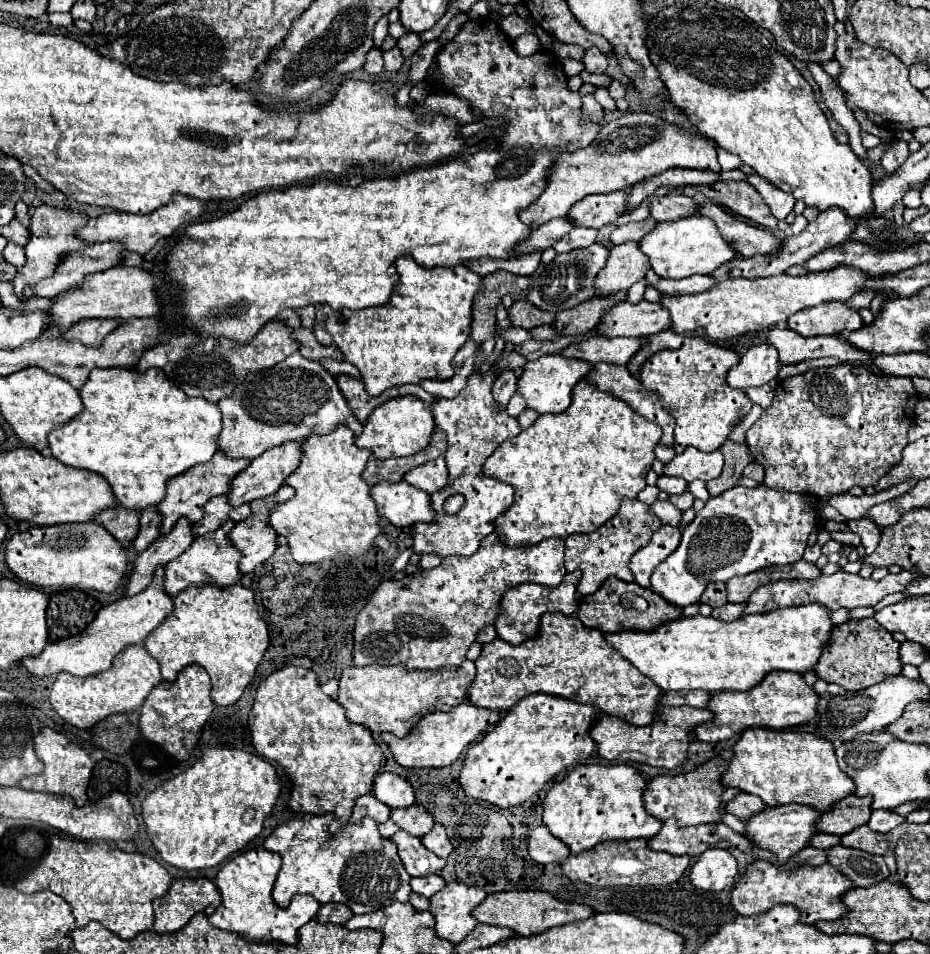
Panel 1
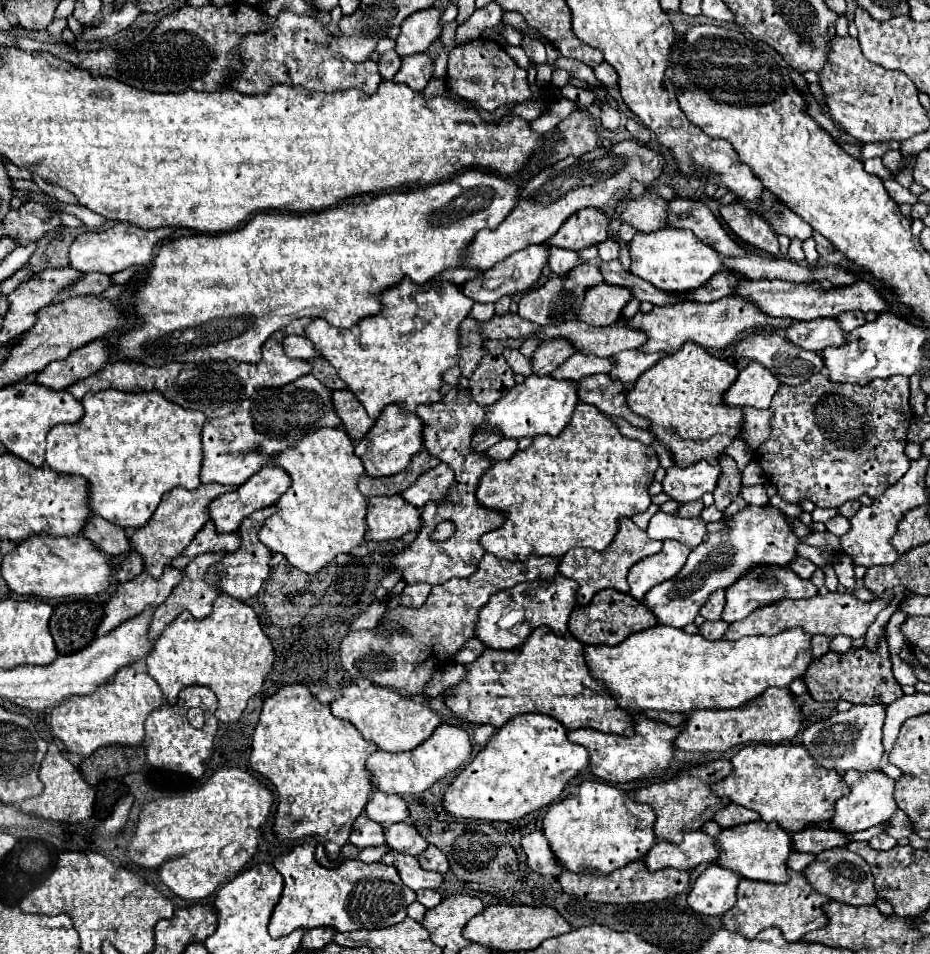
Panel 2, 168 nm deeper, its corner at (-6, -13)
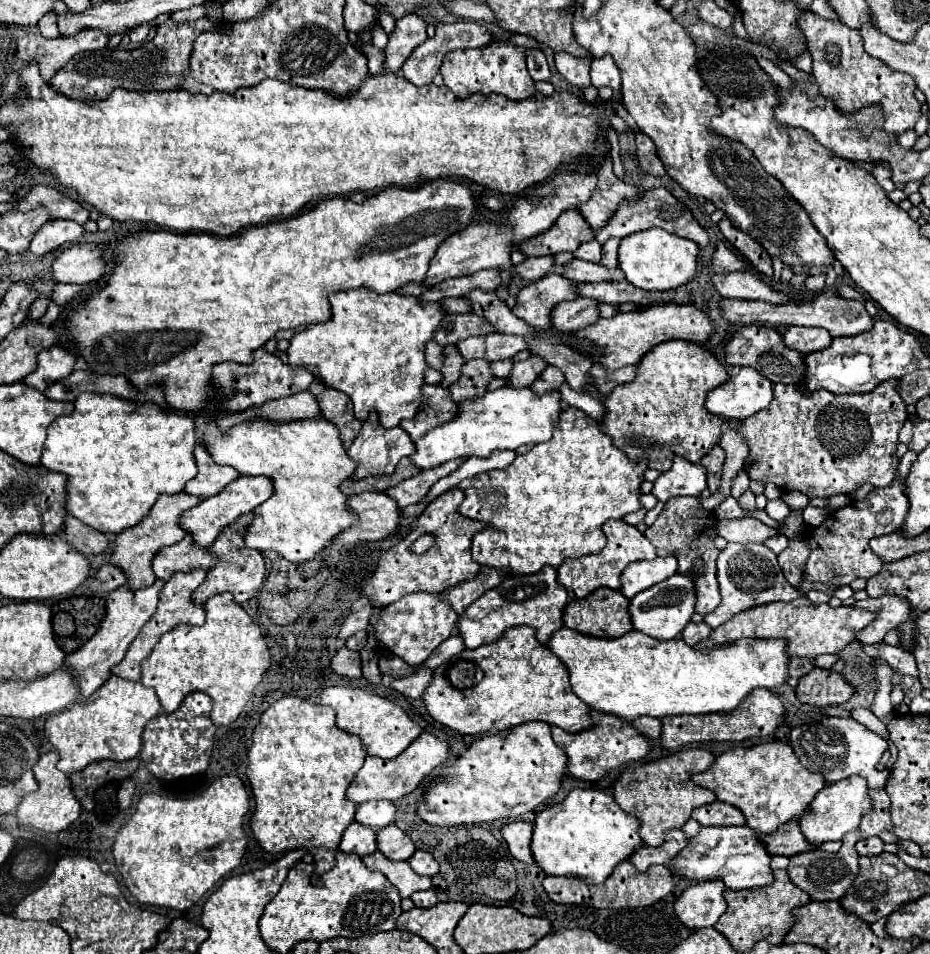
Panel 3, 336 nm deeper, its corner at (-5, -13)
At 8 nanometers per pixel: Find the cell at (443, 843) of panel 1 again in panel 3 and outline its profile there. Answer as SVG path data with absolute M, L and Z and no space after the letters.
M416 850L416 854L408 858L408 864L416 874L424 874L424 876L438 874L438 862L426 850Z

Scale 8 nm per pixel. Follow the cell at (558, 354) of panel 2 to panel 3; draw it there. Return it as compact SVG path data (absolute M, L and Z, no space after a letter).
M530 356L524 362L516 362L510 376L506 378L506 386L510 386L510 388L526 388L540 376L540 372L546 366L548 364L542 362L542 358L536 358L536 356Z

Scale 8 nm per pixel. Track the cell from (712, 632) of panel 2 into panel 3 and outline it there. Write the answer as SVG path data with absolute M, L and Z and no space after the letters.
M688 622L688 624L686 624L686 628L682 630L682 640L684 640L688 646L694 646L694 644L698 644L700 640L708 638L708 636L710 636L710 632L712 632L712 630L710 630L704 622L700 622L700 624Z

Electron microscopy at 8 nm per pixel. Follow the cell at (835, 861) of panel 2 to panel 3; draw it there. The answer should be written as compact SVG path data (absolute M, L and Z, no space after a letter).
M852 830L850 834L846 834L844 844L842 844L840 852L836 852L836 854L826 854L826 852L822 852L818 848L802 852L802 854L794 854L790 858L788 868L786 868L790 882L794 882L794 886L804 890L810 896L810 900L818 900L818 902L840 900L842 894L852 886L852 880L858 874L858 854L856 854L854 844L860 838L862 838L862 832L860 830Z

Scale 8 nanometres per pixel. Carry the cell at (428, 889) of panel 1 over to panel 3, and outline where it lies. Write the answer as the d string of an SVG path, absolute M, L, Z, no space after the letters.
M424 890L424 892L414 892L410 896L410 900L418 906L418 908L430 908L434 906L438 900L436 900L436 892L434 890Z

